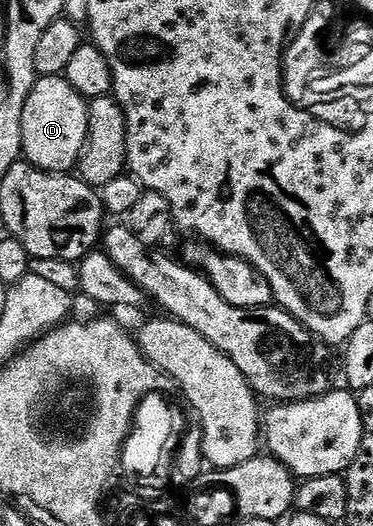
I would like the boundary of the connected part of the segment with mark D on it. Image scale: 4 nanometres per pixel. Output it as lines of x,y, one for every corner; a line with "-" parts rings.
62,76
40,77
23,105
21,154
24,162
40,171
72,172
78,166
85,142
89,104

